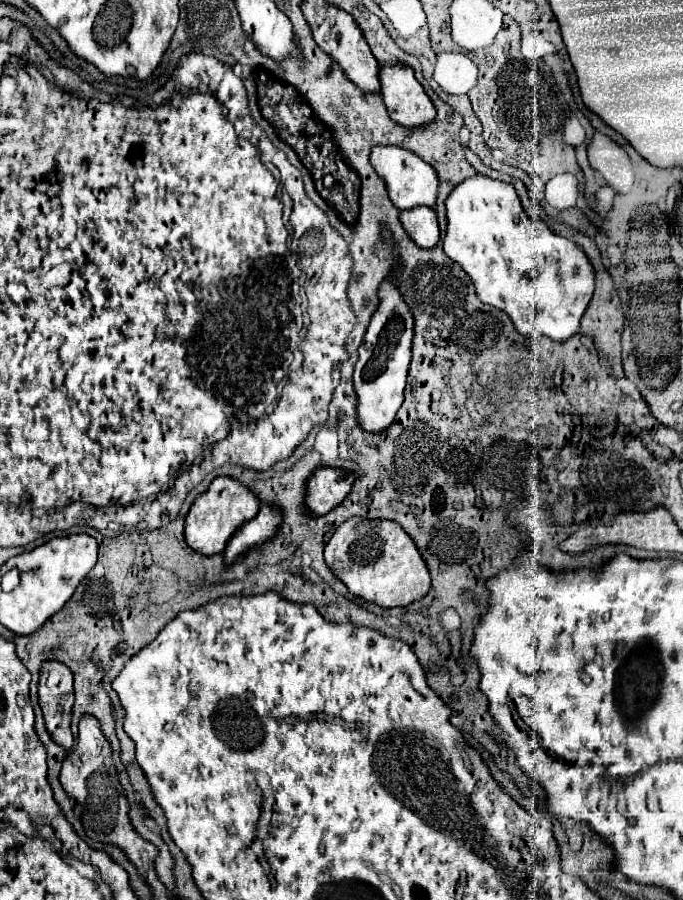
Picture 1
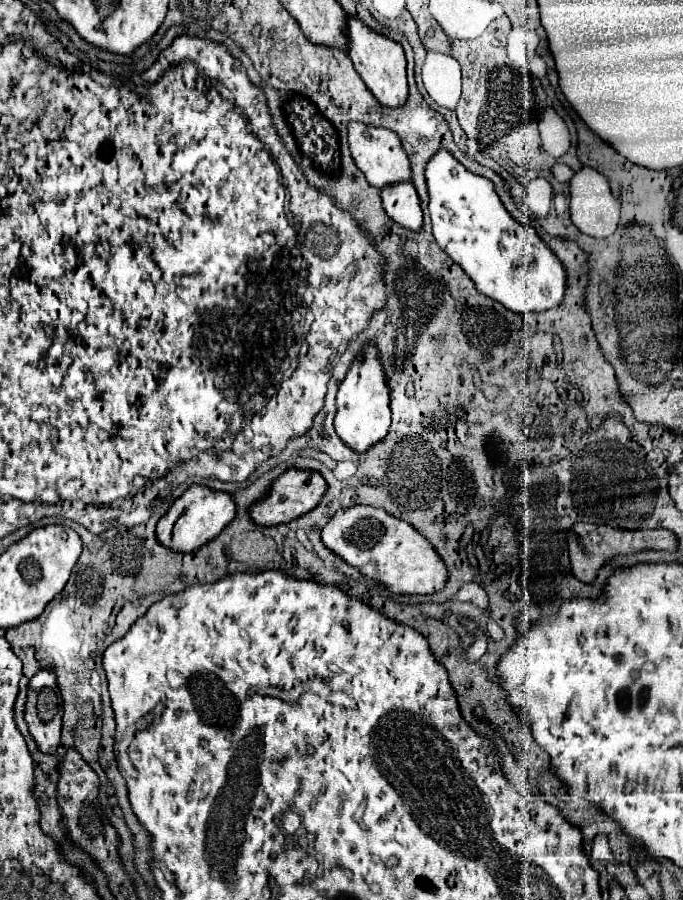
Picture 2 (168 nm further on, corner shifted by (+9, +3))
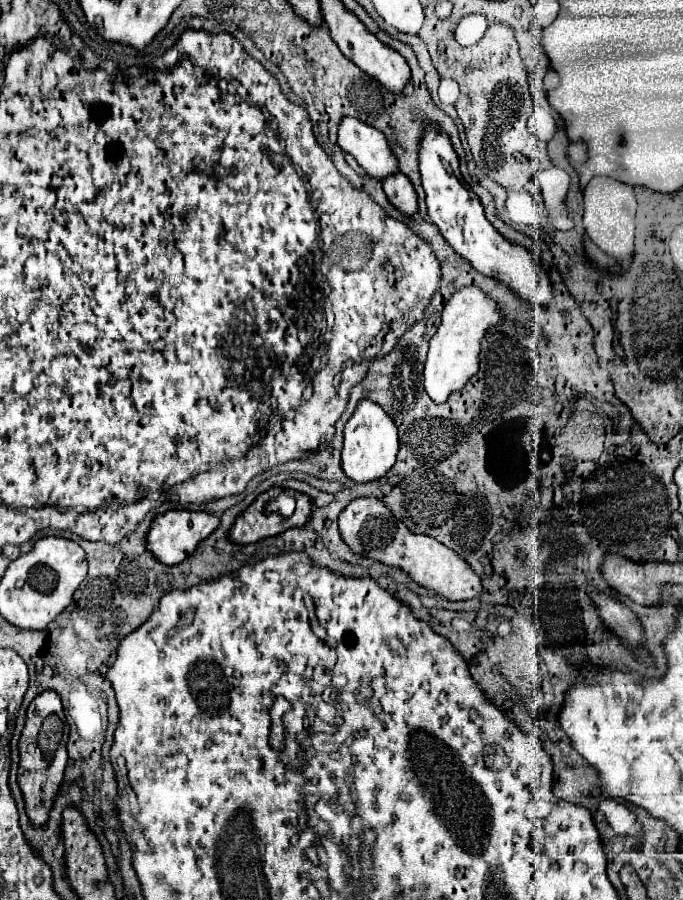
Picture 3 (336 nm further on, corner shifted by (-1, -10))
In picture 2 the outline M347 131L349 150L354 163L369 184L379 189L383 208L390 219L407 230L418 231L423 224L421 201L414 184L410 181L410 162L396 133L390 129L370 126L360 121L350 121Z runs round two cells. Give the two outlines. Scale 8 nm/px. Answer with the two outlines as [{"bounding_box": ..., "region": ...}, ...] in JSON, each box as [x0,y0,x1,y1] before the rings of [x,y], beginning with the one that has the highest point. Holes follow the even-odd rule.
[{"bounding_box":[347,121,411,189],"region":[[[350,121],[347,131],[350,154],[358,166],[358,170],[364,174],[371,186],[382,189],[387,184],[411,180],[410,162],[395,132],[387,128],[370,126],[360,121]]]},{"bounding_box":[379,181,423,231],"region":[[[398,181],[379,189],[384,210],[394,222],[407,230],[418,231],[422,227],[423,210],[412,181]]]}]

